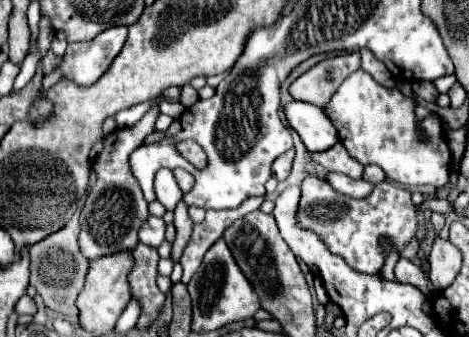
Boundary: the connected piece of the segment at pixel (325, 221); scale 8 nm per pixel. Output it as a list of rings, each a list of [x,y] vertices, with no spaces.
[[[309,175],[301,183],[297,225],[313,231],[315,235],[319,233],[319,239],[327,245],[327,249],[339,255],[351,269],[359,273],[379,273],[387,257],[381,239],[387,239],[393,249],[403,251],[415,237],[419,221],[411,193],[395,183],[383,181],[375,185],[369,197],[353,199],[335,191],[327,181]]]

